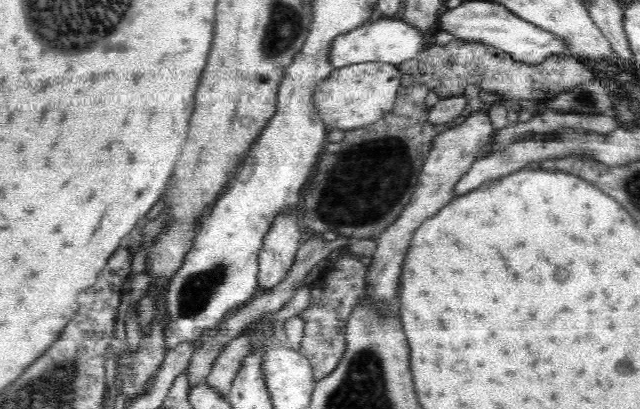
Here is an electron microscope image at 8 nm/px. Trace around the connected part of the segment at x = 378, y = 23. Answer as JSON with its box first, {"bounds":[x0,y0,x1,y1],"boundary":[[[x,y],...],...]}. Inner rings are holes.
{"bounds":[329,17,435,68],"boundary":[[[398,17],[374,18],[363,27],[336,37],[330,48],[329,59],[335,68],[369,62],[399,66],[410,60],[416,60],[430,45],[434,45],[434,34],[435,31],[431,31],[427,35]]]}

